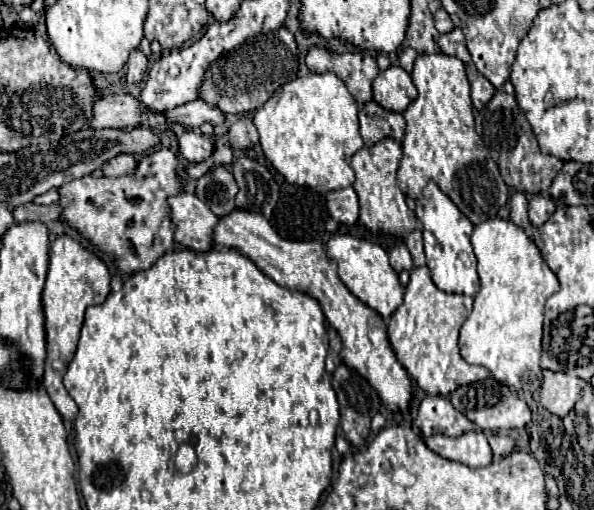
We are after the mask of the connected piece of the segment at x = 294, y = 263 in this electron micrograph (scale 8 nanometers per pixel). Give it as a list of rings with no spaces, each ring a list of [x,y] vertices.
[[[234,210],[228,216],[220,218],[216,230],[214,230],[214,244],[236,248],[244,256],[248,256],[262,272],[266,272],[276,284],[304,292],[318,300],[326,320],[330,326],[334,326],[342,338],[344,350],[340,352],[342,362],[356,370],[362,378],[370,382],[370,386],[378,392],[382,404],[392,412],[406,412],[412,400],[412,380],[406,372],[406,368],[398,362],[388,334],[386,324],[382,316],[368,308],[364,302],[360,302],[340,280],[336,272],[334,260],[328,260],[324,244],[320,242],[290,242],[278,236],[270,222],[262,214],[246,212],[246,210]]]

